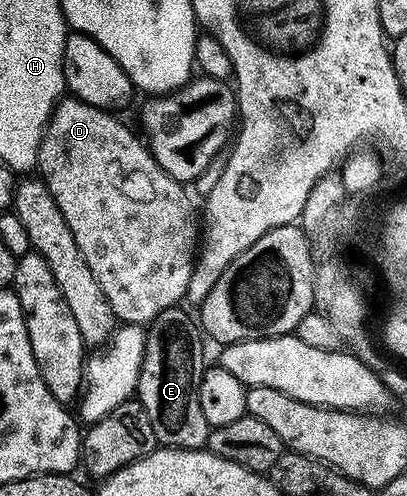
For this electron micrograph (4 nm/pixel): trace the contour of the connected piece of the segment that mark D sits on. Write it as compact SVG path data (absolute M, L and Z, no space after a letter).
M62 97L49 117L49 123L45 125L45 135L37 153L36 169L47 184L55 204L59 204L59 212L63 212L63 220L67 220L67 228L71 228L75 244L79 244L79 252L83 252L83 260L87 260L87 268L95 272L95 280L99 280L99 288L103 288L103 296L107 296L114 316L125 324L148 324L155 316L159 316L159 312L178 305L185 297L187 284L191 284L191 272L199 257L199 214L198 211L197 214L193 211L193 202L185 191L188 189L167 176L167 172L163 172L163 168L159 168L154 160L148 145L140 137L137 139L117 118L120 117L116 113L100 110L78 98Z

